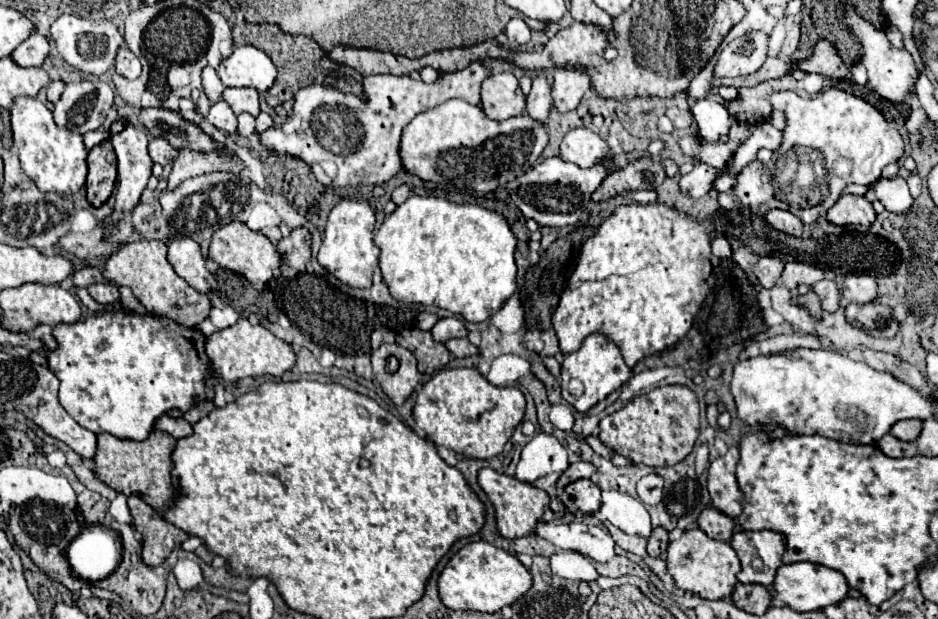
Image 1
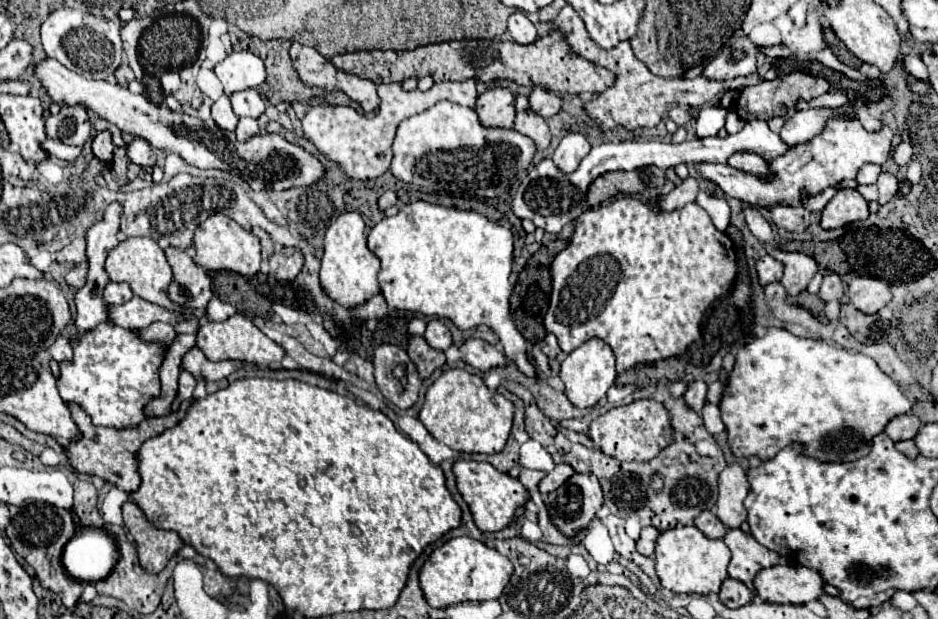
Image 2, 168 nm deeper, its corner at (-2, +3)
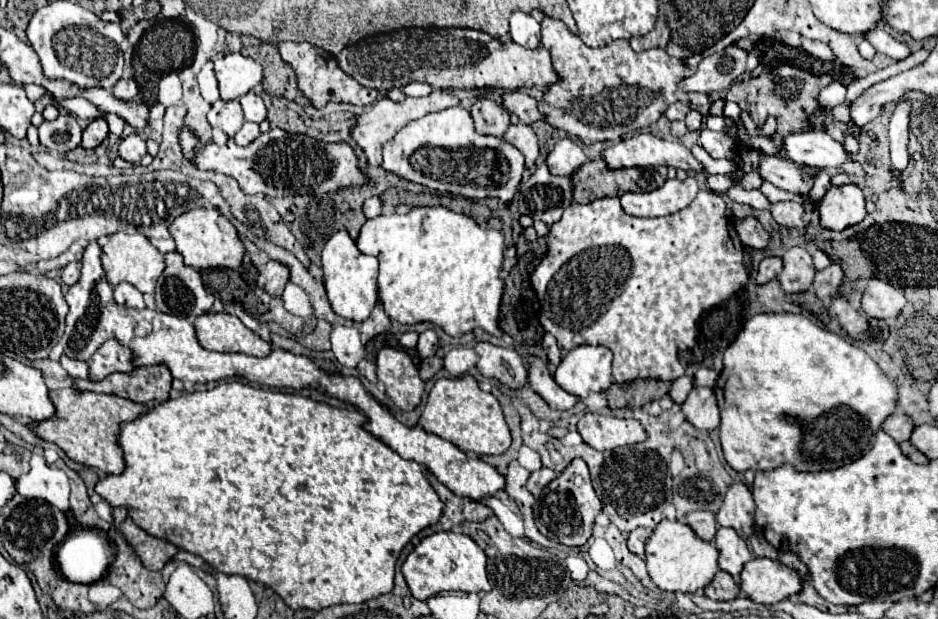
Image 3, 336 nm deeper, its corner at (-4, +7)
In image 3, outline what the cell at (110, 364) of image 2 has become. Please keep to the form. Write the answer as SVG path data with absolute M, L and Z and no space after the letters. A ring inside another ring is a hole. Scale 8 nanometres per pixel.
M108 339L102 343L86 363L90 369L90 381L102 381L106 375L132 373L136 369L134 353L118 339Z

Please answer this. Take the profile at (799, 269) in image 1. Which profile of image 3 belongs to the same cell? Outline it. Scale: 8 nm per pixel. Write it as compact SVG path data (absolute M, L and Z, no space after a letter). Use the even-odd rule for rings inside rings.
M792 247L784 253L782 261L784 261L784 269L778 277L782 289L786 293L808 291L816 275L812 255L802 247Z

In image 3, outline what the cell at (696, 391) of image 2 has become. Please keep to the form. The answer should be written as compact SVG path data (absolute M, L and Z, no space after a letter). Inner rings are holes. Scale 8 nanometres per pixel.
M682 375L682 377L674 379L672 389L670 389L668 395L672 397L674 403L682 405L682 403L686 401L686 397L688 397L688 393L690 393L692 389L694 389L694 377L692 377L692 375Z

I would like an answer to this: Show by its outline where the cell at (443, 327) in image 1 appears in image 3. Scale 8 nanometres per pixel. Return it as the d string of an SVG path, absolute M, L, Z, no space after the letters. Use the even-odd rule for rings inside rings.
M426 329L418 339L418 353L420 357L432 357L438 351L438 335L434 329Z

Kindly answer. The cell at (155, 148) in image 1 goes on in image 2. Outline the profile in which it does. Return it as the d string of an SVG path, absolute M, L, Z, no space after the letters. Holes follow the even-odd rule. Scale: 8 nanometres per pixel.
M140 137L126 145L126 157L142 167L152 167L156 163L156 155L154 155L152 147L148 145L148 141L144 141Z

